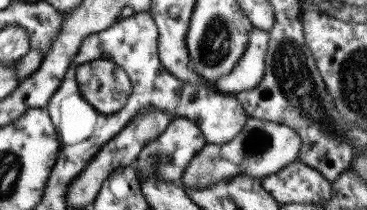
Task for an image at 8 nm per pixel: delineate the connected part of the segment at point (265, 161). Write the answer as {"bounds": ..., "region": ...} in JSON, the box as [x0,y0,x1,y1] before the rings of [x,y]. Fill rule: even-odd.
{"bounds":[179,118,301,188],"region":[[[248,118],[243,130],[229,143],[205,144],[191,163],[179,182],[181,187],[205,188],[233,176],[248,175],[264,178],[277,173],[295,160],[299,160],[301,139],[288,125],[278,124],[261,118]]]}

